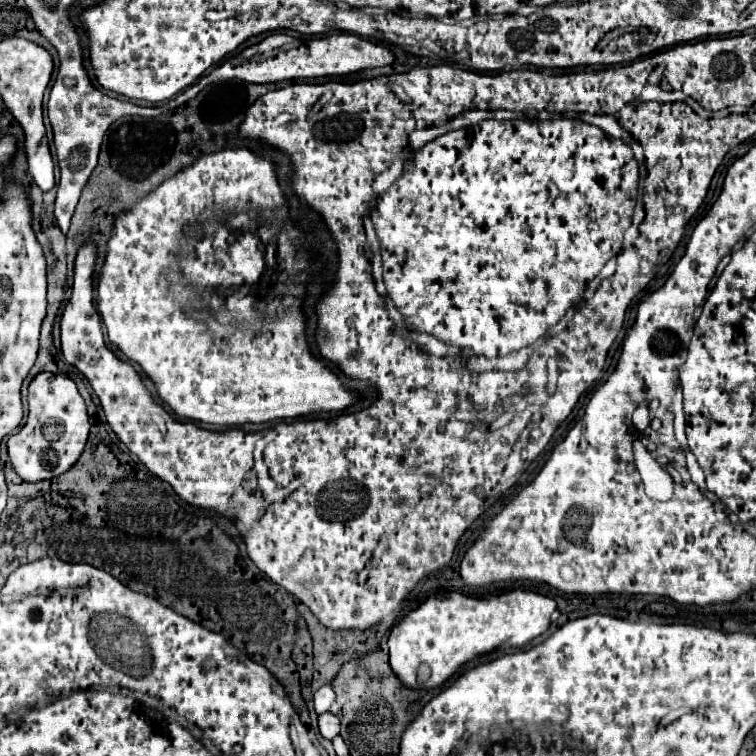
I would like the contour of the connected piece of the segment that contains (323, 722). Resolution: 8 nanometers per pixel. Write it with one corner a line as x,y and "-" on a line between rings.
329,711
319,715
319,731
325,739
333,739
335,735
339,735
339,717

